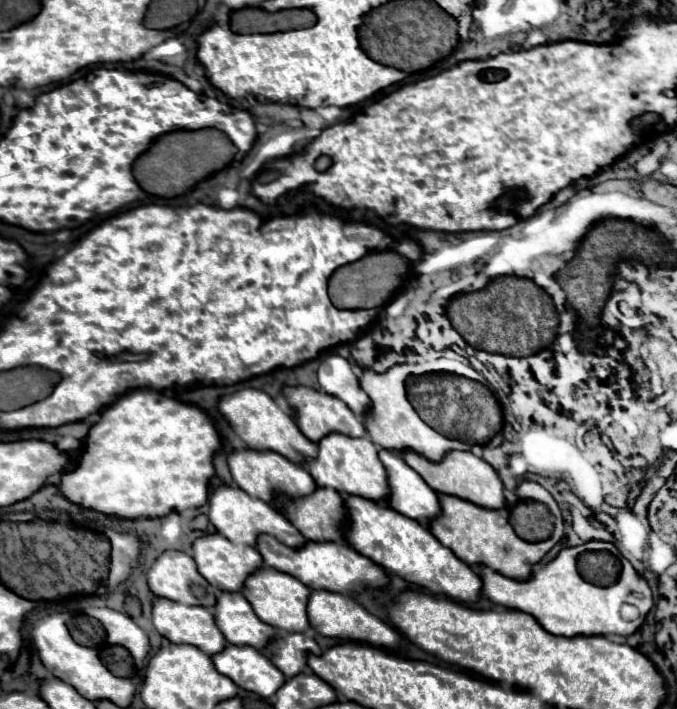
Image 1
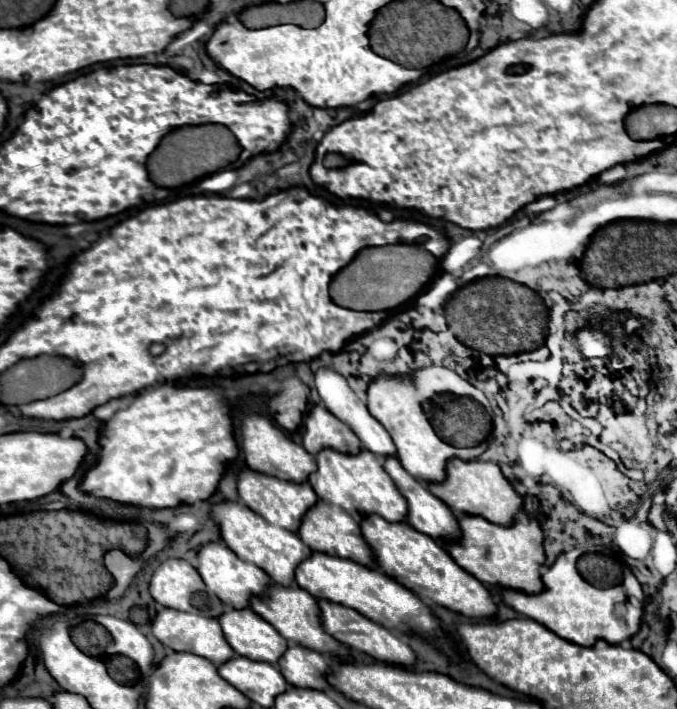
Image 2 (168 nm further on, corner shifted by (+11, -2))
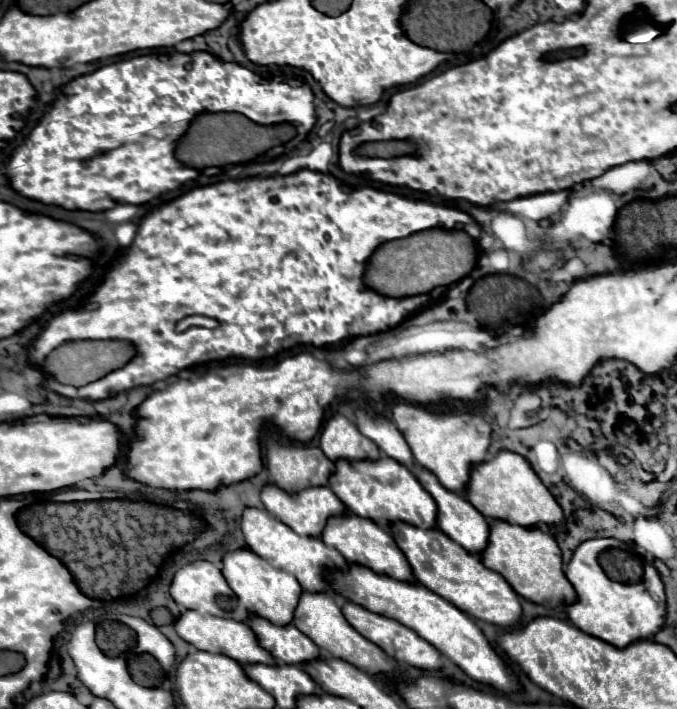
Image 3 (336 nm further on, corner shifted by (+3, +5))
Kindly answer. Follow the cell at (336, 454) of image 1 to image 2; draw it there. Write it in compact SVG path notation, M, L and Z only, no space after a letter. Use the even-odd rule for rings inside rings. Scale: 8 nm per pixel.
M322 449L320 453L316 453L318 469L308 477L308 483L320 499L338 505L354 517L374 513L384 517L386 521L404 521L408 511L406 499L398 493L390 475L384 471L382 461L378 463L376 459L378 457L372 455L368 449L362 449L356 455L340 453L334 449Z

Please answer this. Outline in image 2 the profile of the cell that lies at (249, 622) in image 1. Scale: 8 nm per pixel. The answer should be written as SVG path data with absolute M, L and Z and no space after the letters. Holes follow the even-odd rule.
M248 607L226 609L218 617L218 621L228 645L238 655L248 655L250 659L276 663L276 659L288 647L288 641L268 621L264 621Z

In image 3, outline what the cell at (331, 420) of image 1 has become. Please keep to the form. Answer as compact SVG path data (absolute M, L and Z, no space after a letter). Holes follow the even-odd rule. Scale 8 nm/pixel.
M334 414L322 428L320 434L320 448L332 460L378 460L382 454L368 440L360 434L360 430L344 416Z

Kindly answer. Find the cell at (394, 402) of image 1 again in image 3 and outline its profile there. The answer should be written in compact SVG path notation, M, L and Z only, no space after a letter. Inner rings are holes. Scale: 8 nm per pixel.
M408 402L394 404L392 416L398 430L404 434L414 454L414 460L422 468L428 468L440 480L440 484L446 486L448 490L452 492L466 490L472 466L486 460L486 452L490 446L490 432L492 432L490 424L480 414L468 414L468 412L438 414ZM408 424L418 424L418 426L408 426Z

